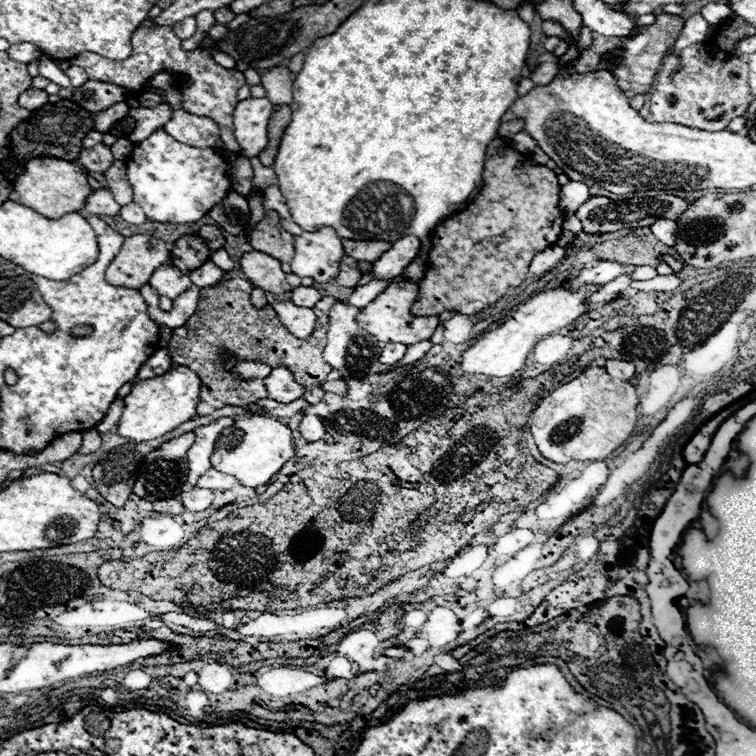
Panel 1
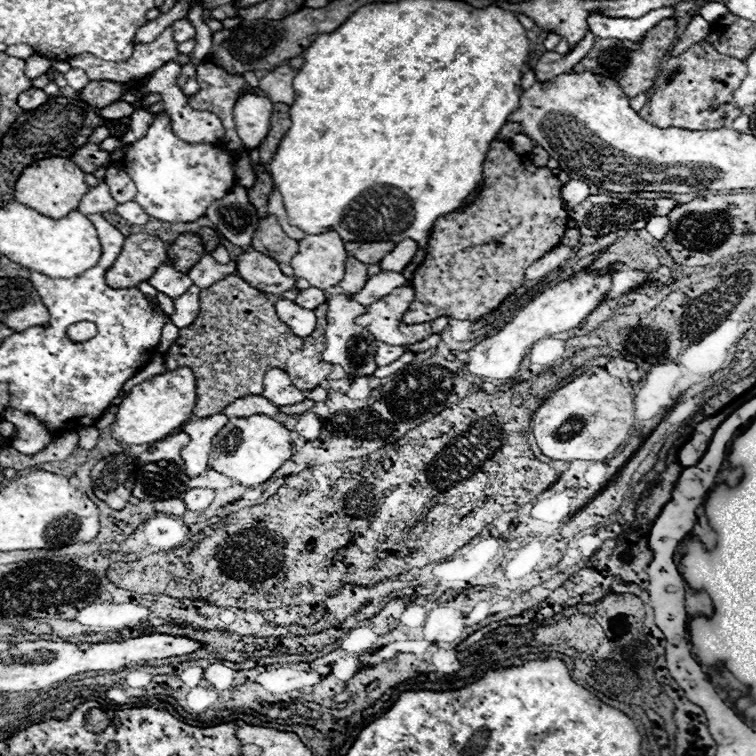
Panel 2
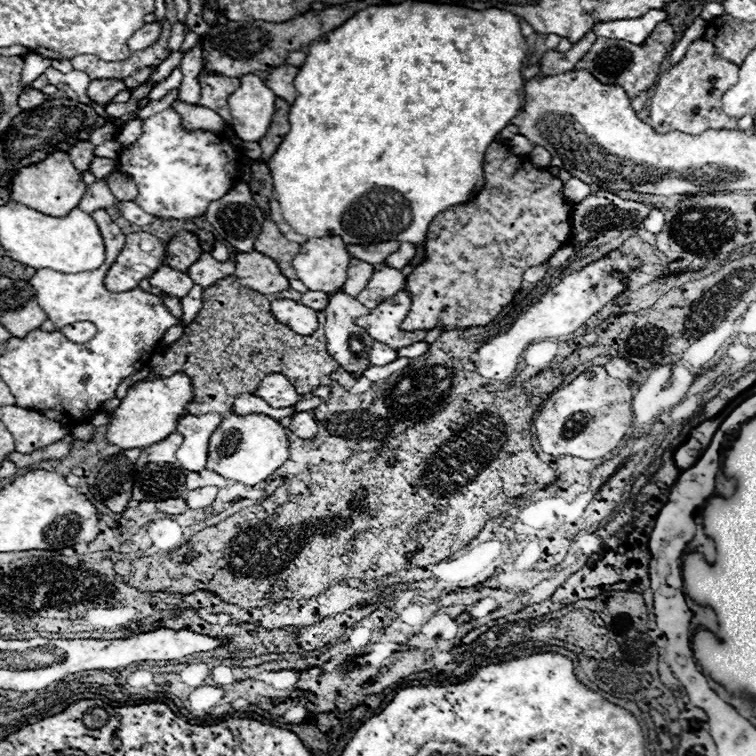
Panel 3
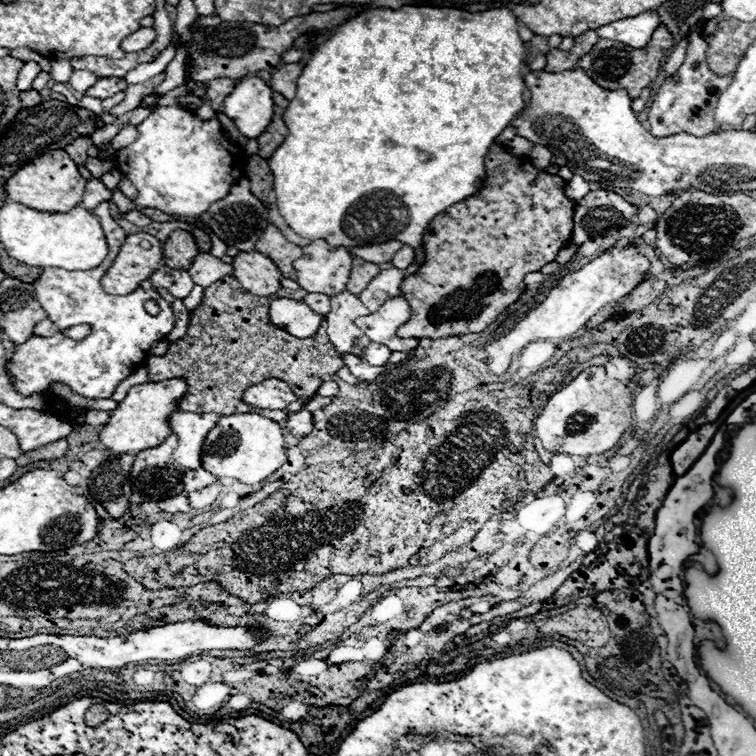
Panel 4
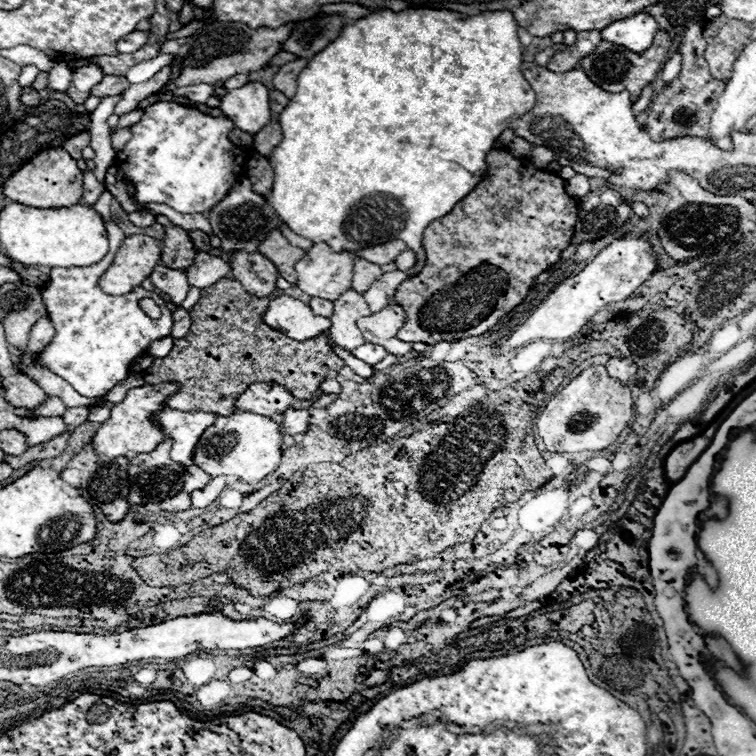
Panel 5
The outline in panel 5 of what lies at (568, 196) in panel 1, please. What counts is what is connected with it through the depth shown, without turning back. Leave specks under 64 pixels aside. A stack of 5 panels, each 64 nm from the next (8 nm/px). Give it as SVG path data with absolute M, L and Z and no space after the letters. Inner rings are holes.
M576 174L574 178L570 178L570 180L566 182L566 192L568 192L568 196L582 198L588 190L590 190L590 184L588 184L588 178L586 178L584 174Z

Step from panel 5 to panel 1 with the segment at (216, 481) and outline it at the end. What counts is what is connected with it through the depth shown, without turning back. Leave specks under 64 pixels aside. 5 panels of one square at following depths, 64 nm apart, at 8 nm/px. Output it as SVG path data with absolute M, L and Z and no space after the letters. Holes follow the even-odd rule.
M192 488L190 492L182 492L182 504L190 512L202 512L206 510L214 500L214 494L206 488Z

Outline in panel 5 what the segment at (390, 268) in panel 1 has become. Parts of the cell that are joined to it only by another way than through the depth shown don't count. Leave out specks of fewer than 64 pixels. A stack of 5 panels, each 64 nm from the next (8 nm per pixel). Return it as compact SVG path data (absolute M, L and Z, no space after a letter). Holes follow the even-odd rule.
M404 250L398 258L396 258L396 266L398 266L398 270L410 270L412 266L416 264L416 254L412 252L412 250Z

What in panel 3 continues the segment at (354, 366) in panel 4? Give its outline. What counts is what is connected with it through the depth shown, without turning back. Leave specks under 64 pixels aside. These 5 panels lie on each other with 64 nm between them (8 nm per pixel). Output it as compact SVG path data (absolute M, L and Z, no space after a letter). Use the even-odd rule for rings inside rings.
M398 358L398 360L394 360L392 364L386 364L384 368L374 368L374 366L370 366L368 370L364 370L362 372L362 376L364 378L368 378L370 382L376 382L376 380L384 380L386 376L390 376L390 374L394 374L394 372L398 372L398 370L402 370L404 366L408 366L408 358Z

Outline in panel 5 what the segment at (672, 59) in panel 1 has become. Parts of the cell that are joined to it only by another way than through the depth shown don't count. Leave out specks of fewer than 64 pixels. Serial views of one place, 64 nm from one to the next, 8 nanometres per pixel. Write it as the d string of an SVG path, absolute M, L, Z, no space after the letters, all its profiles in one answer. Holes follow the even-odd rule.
M692 24L688 32L684 32L682 42L678 46L678 52L682 54L682 70L678 78L664 86L652 100L648 108L648 120L644 124L644 130L654 142L668 140L668 138L680 138L680 136L696 136L696 138L706 138L710 130L710 116L714 112L714 106L724 92L724 82L712 78L710 66L704 58L704 48L706 40L702 36L702 26Z

